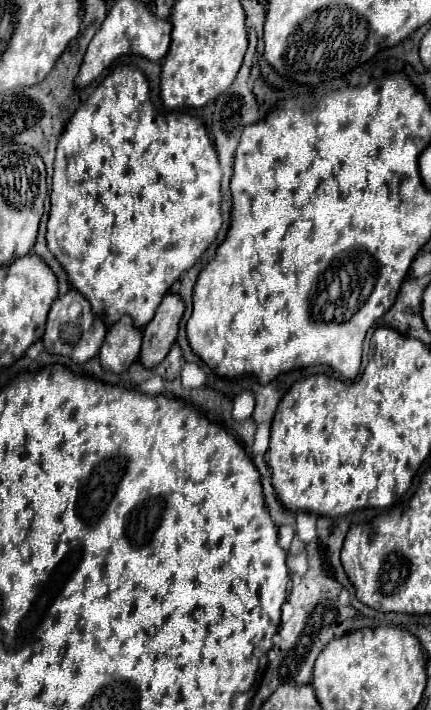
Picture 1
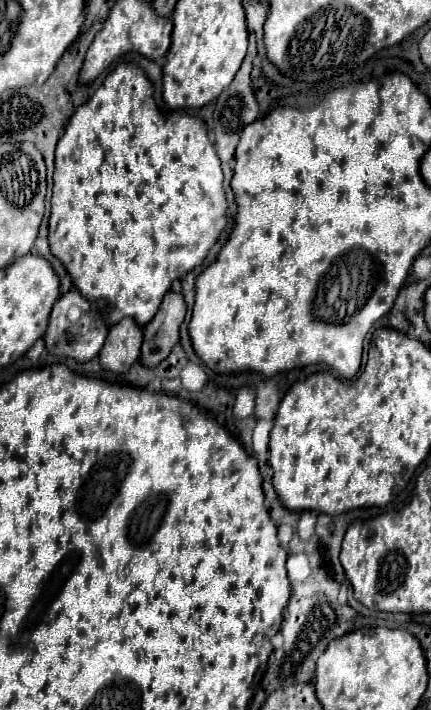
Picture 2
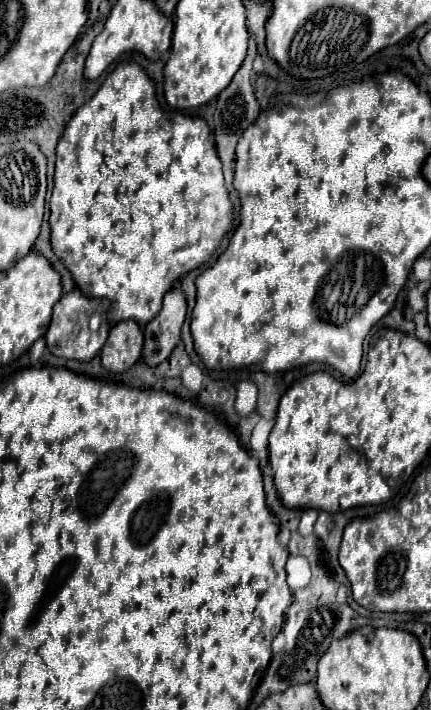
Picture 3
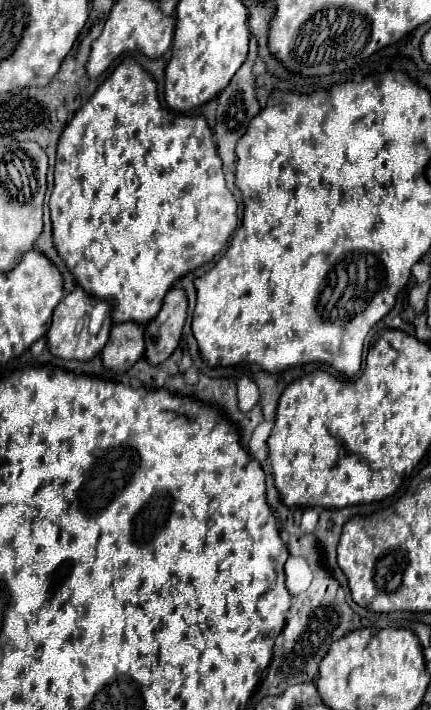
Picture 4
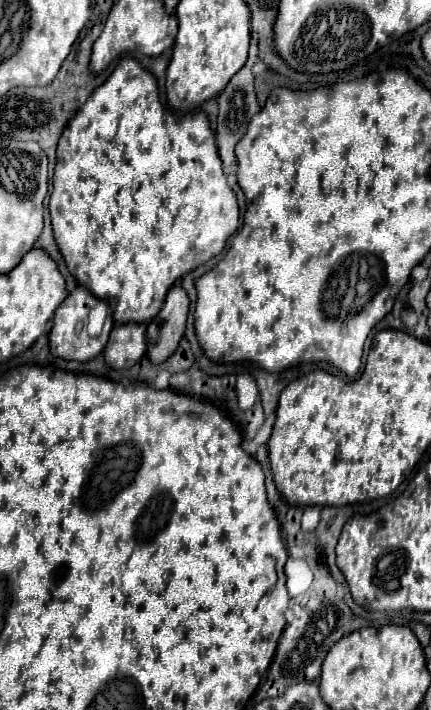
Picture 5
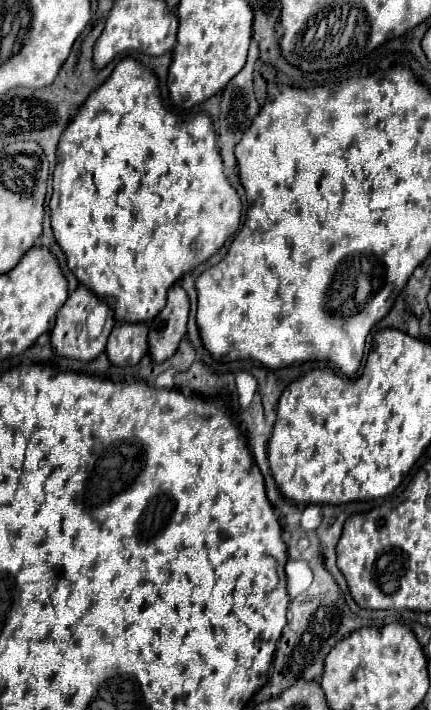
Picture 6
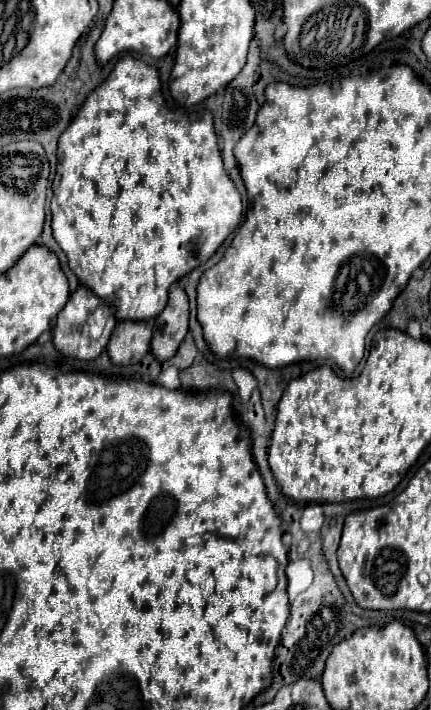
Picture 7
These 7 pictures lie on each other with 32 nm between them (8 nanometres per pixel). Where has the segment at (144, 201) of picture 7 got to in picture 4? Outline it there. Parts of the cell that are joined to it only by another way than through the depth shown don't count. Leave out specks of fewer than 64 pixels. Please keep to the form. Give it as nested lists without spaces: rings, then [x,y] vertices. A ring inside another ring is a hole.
[[[132,58],[122,60],[116,70],[106,78],[106,82],[96,90],[96,94],[74,114],[74,118],[68,122],[68,128],[64,130],[64,136],[60,136],[58,144],[58,158],[56,158],[56,172],[54,172],[54,190],[50,196],[50,218],[52,218],[52,240],[54,248],[60,254],[60,258],[66,262],[68,270],[76,278],[78,286],[94,296],[110,302],[110,318],[112,322],[138,322],[148,324],[156,312],[160,312],[160,304],[166,296],[166,292],[172,288],[172,284],[182,278],[184,274],[196,270],[198,266],[206,264],[214,258],[216,252],[222,250],[230,234],[236,230],[236,202],[226,188],[222,164],[216,152],[216,144],[212,140],[212,130],[208,128],[208,122],[204,116],[170,116],[156,98],[156,82],[152,76]]]

